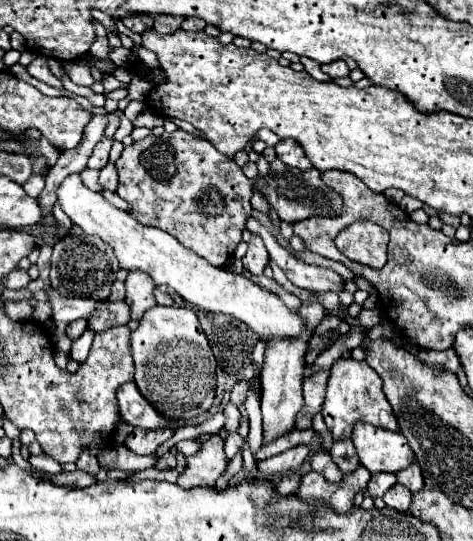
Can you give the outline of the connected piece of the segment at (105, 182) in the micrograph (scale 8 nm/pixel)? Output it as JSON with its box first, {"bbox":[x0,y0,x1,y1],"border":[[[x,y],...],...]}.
{"bbox":[99,163,118,192],"border":[[[108,163],[100,170],[99,184],[106,190],[116,192],[118,187],[118,174],[113,163]]]}

